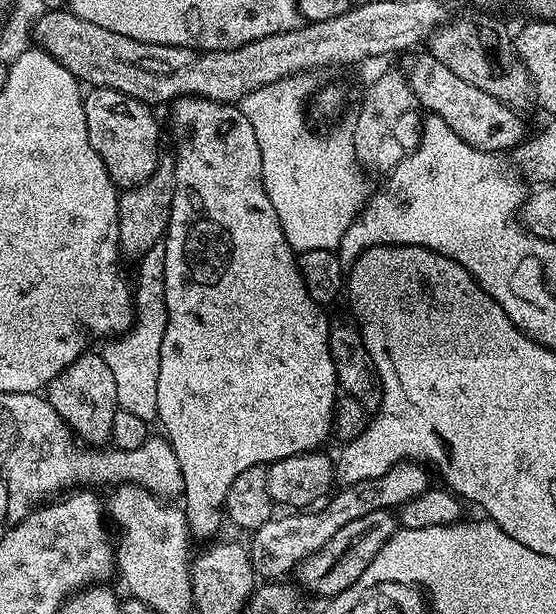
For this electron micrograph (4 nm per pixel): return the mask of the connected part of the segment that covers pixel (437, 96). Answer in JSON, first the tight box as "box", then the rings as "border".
{"box":[406,52,525,155],"border":[[[420,52],[415,54],[417,57],[406,72],[406,80],[421,110],[428,109],[424,111],[441,117],[457,135],[470,143],[470,147],[481,149],[483,153],[500,155],[503,154],[503,149],[511,151],[525,140],[524,121],[517,110],[486,95],[486,91],[478,91],[478,87],[470,87],[466,79],[458,79],[458,75],[454,75],[454,71],[450,71],[446,63],[433,57],[431,52]]]}

